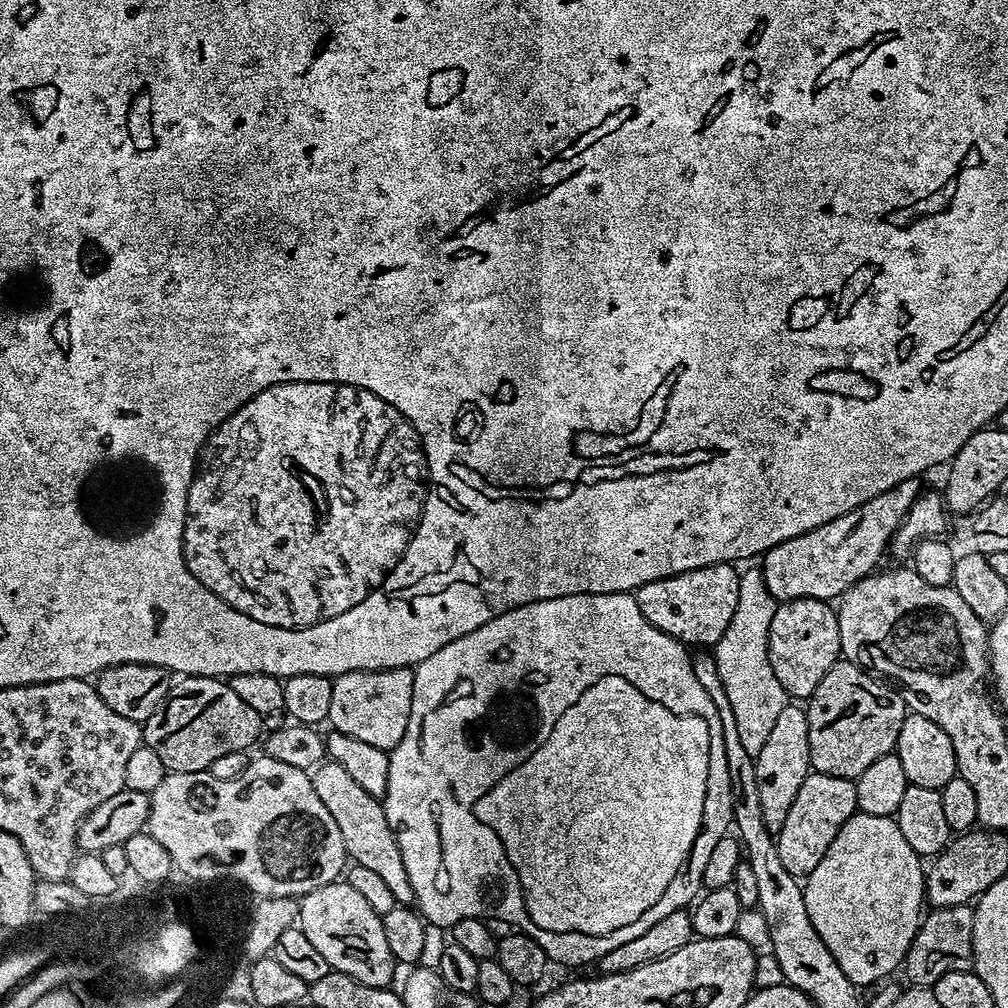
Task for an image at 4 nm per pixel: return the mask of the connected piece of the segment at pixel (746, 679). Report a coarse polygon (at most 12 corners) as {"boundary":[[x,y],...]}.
{"boundary":[[743,569],[738,606],[714,645],[716,676],[748,758],[788,691],[770,666],[778,601]]}

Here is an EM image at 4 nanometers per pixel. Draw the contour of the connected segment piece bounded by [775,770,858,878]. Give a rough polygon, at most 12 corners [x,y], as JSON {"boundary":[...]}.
{"boundary":[[809,771],[778,858],[806,878],[855,816],[855,779]]}

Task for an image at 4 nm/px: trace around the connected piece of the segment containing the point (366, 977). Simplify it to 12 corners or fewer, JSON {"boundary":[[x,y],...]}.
{"boundary":[[347,882],[299,897],[298,927],[329,969],[387,988],[381,917]]}

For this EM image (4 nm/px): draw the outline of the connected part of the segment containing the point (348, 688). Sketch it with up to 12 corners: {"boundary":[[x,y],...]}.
{"boundary":[[412,668],[337,676],[327,723],[391,753],[410,722]]}

